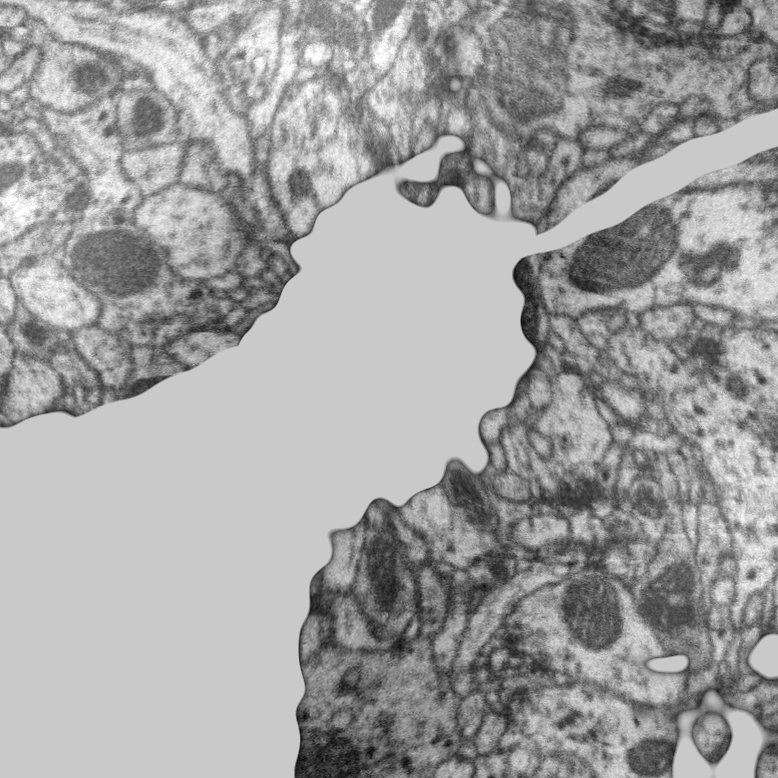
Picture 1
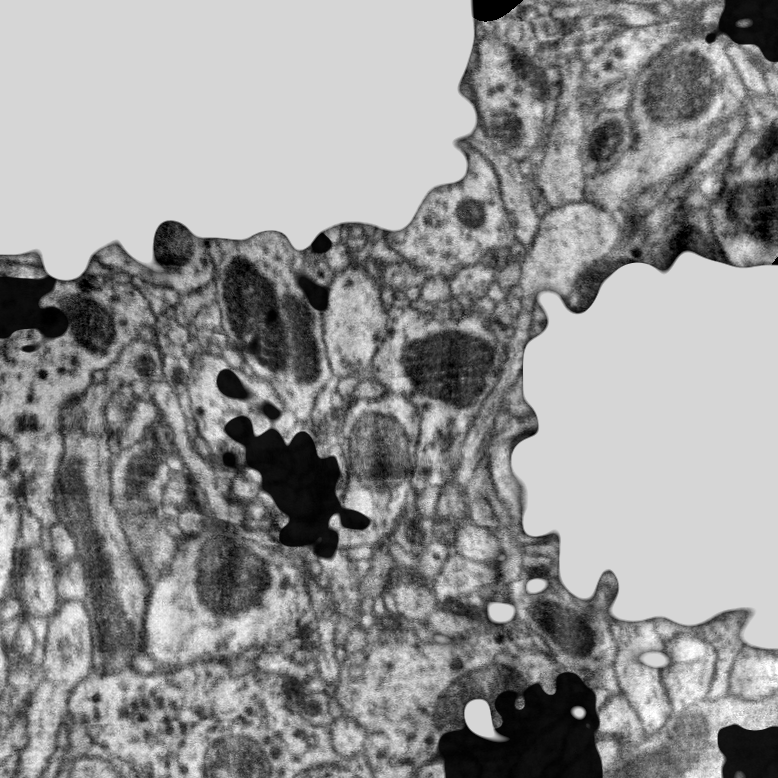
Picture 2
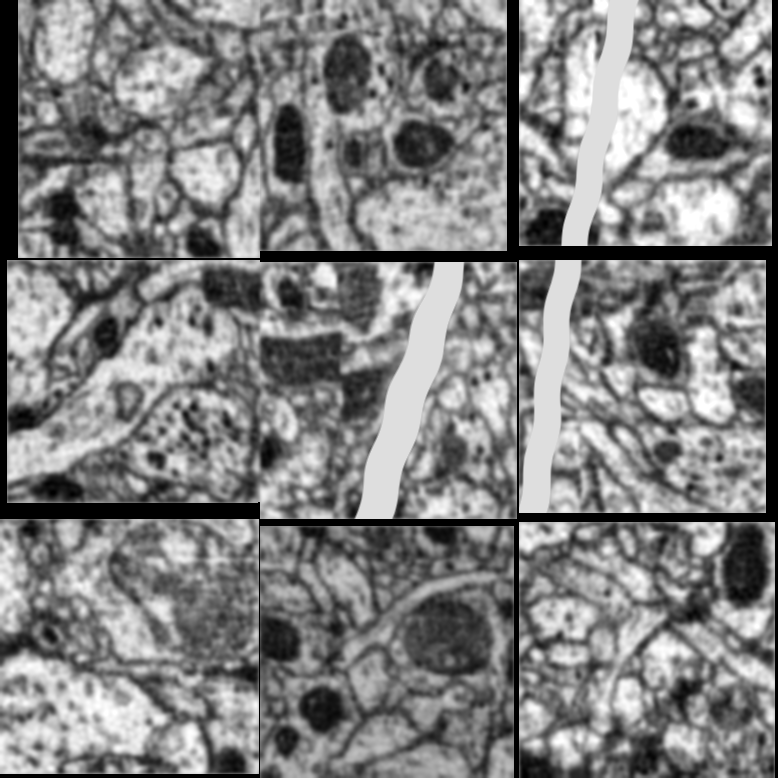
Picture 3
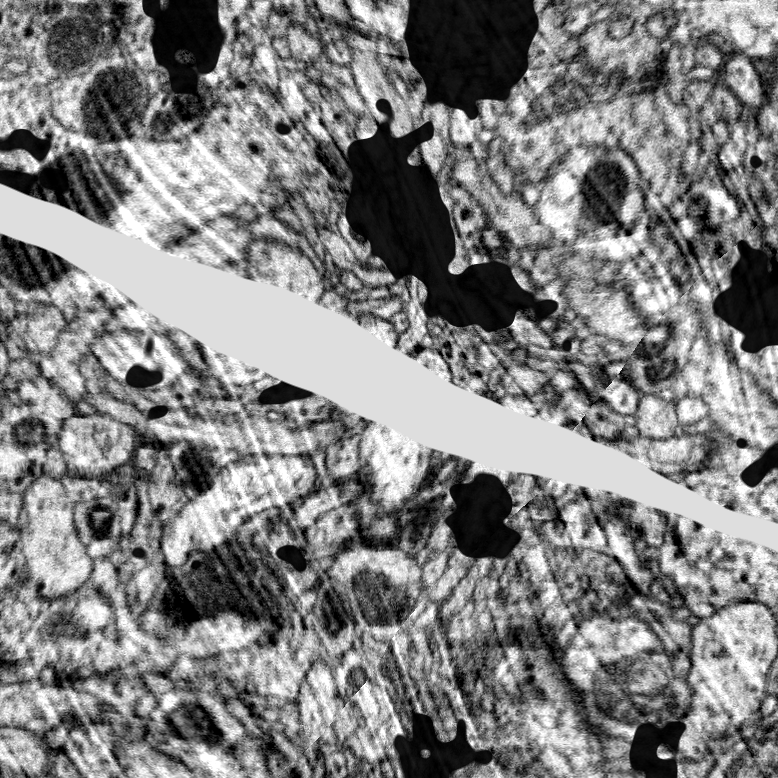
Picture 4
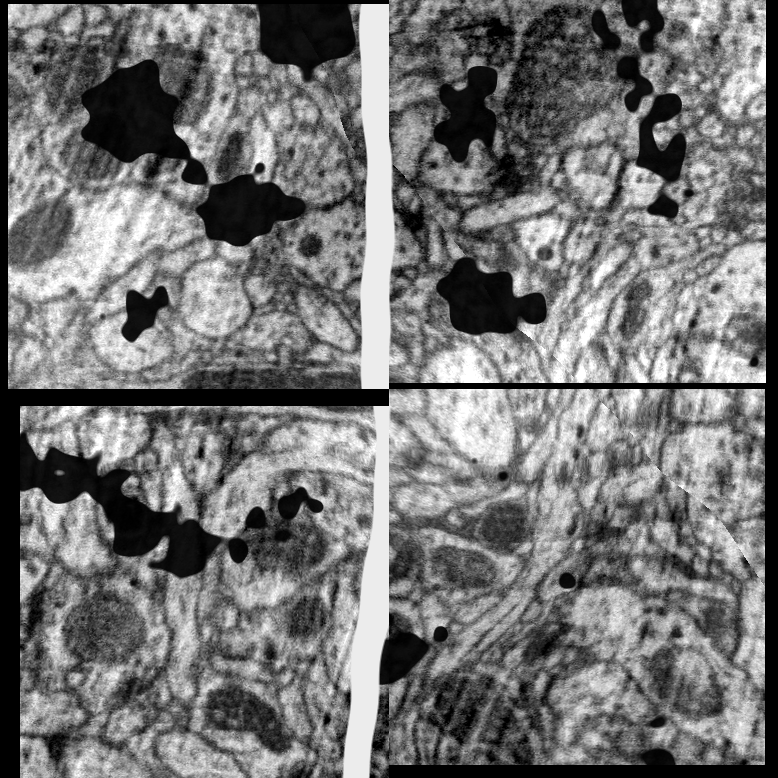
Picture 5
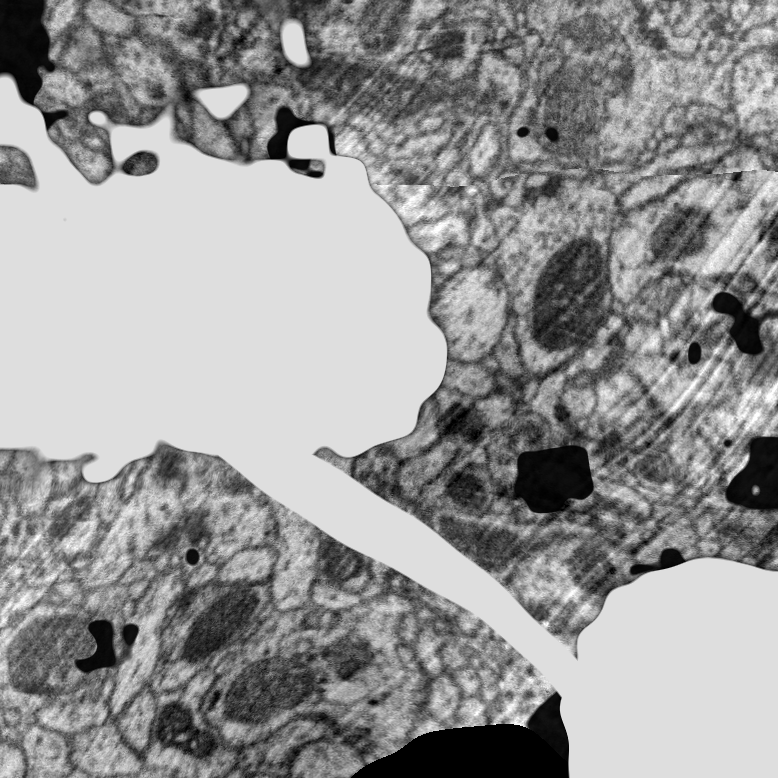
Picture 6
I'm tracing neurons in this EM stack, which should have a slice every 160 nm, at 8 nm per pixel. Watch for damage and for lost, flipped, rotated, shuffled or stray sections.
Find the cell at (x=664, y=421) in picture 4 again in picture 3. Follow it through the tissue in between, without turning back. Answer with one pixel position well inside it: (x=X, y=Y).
(x=626, y=706)

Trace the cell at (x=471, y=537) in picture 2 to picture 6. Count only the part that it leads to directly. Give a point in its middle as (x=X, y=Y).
(x=250, y=566)

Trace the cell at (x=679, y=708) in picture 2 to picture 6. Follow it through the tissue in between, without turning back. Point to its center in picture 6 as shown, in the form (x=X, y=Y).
(x=101, y=750)

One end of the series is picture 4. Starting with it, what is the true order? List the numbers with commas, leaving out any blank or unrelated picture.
4, 5, 3, 6, 1, 2

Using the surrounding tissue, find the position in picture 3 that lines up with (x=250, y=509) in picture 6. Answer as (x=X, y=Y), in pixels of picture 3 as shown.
(x=27, y=243)

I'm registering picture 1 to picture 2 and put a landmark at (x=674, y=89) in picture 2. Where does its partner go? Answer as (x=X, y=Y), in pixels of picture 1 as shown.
(x=92, y=88)

